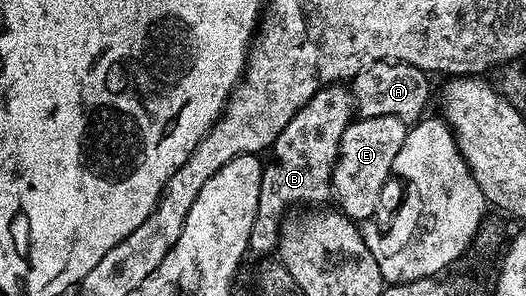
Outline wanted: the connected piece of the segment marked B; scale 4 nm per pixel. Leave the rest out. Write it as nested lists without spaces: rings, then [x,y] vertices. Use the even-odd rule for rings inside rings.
[[[345,84],[326,85],[280,131],[272,146],[274,158],[265,162],[260,183],[258,214],[252,223],[249,252],[273,254],[284,222],[293,205],[318,207],[321,201],[331,200],[334,165],[338,162],[340,139],[344,131],[355,120],[354,94]]]

